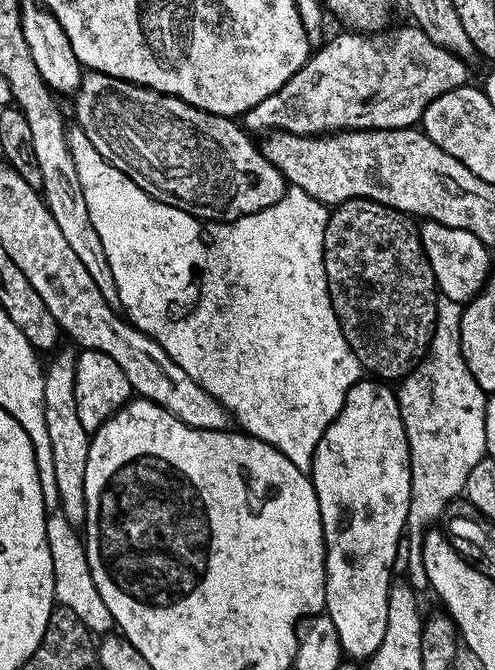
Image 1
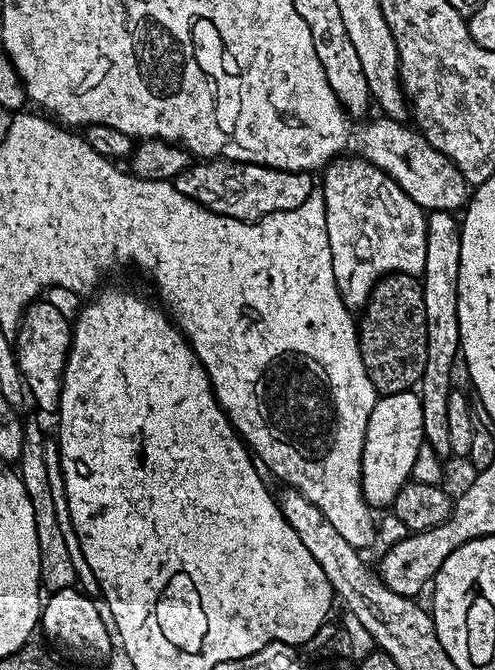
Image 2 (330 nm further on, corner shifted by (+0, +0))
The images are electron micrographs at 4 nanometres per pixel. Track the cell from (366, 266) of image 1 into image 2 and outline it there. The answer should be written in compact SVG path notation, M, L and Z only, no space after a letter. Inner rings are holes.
M392 272L372 287L368 303L358 316L362 362L380 396L415 389L426 370L427 334L423 286L415 276Z

